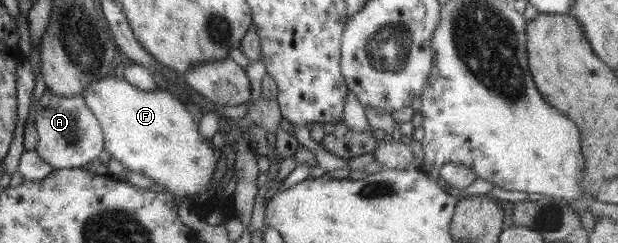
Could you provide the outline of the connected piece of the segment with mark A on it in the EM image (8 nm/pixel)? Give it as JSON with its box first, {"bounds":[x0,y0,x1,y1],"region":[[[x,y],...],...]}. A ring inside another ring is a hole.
{"bounds":[33,89,104,169],"region":[[[45,89],[33,104],[33,110],[33,125],[38,135],[34,151],[53,169],[81,168],[86,162],[98,157],[104,149],[100,125],[80,94],[56,96]]]}

